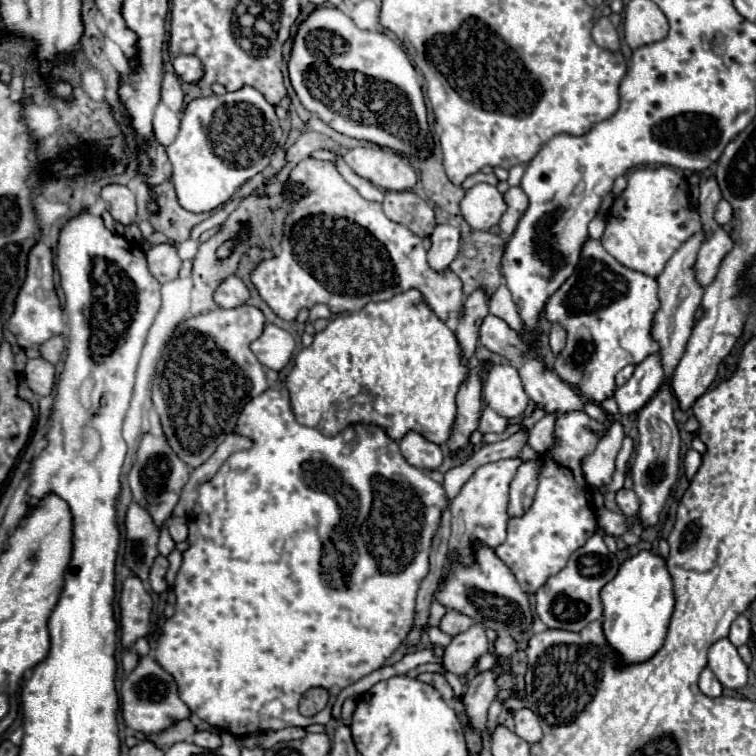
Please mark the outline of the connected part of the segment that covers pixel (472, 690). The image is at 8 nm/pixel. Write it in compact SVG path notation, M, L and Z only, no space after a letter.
M497 668L479 672L479 674L469 682L467 694L461 696L461 700L463 700L465 708L467 708L467 714L469 714L469 718L471 718L471 726L473 726L477 732L483 732L483 728L485 728L485 724L487 724L489 704L497 698L497 692L499 692L497 678L499 678Z

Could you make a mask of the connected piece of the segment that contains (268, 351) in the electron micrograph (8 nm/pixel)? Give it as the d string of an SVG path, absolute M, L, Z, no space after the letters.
M265 324L263 334L251 342L253 354L259 362L271 370L281 370L289 364L295 350L295 340L289 332L275 324Z

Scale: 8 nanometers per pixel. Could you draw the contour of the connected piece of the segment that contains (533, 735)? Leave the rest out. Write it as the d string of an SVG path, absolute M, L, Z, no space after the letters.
M529 708L515 712L515 734L521 736L529 744L535 744L535 742L541 740L543 732L539 728L539 720Z

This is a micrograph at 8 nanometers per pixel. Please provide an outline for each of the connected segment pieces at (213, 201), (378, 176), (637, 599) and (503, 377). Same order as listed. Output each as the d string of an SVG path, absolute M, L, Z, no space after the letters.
M251 86L223 96L213 94L191 100L183 112L175 142L167 146L167 156L173 164L171 182L179 204L189 212L211 212L225 204L239 186L271 162L279 140L281 126L275 108Z
M361 146L347 150L343 160L363 178L385 190L411 190L419 176L417 170L397 152L379 146Z
M641 550L627 558L617 576L601 590L603 600L603 632L615 648L623 664L639 664L649 660L663 644L669 618L673 614L673 580L665 558L651 550Z
M511 364L491 366L483 384L483 398L489 408L507 420L521 418L529 404L529 396Z

